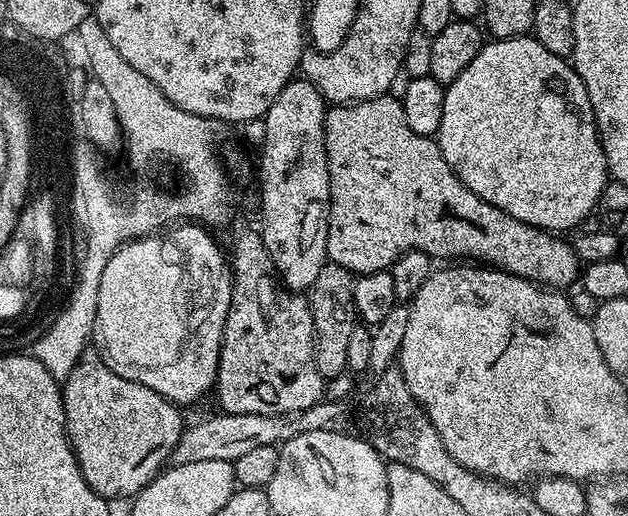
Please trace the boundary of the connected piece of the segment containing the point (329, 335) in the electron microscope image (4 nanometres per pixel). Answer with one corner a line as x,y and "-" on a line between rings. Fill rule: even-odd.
326,263
321,273
317,273
317,281
309,288
309,302
315,326
315,364
324,380
332,379
347,371
349,340
357,326
352,272
339,263

